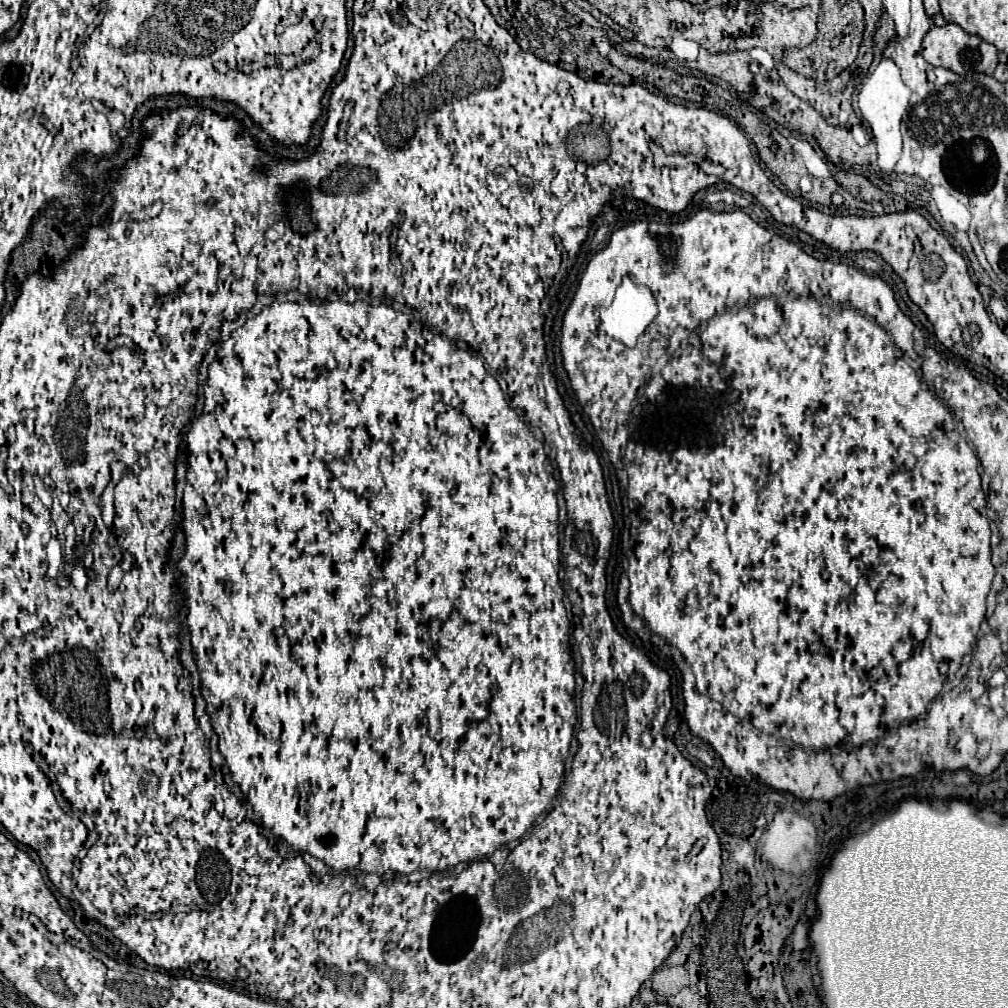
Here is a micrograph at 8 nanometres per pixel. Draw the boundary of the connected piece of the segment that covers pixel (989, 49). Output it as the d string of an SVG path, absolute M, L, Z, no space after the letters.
M946 23L944 27L932 27L922 41L922 55L930 65L944 67L944 69L950 69L950 71L960 73L960 75L968 75L968 73L992 75L996 65L998 65L996 47L986 43L984 39L976 37L976 35L968 35L956 23Z

